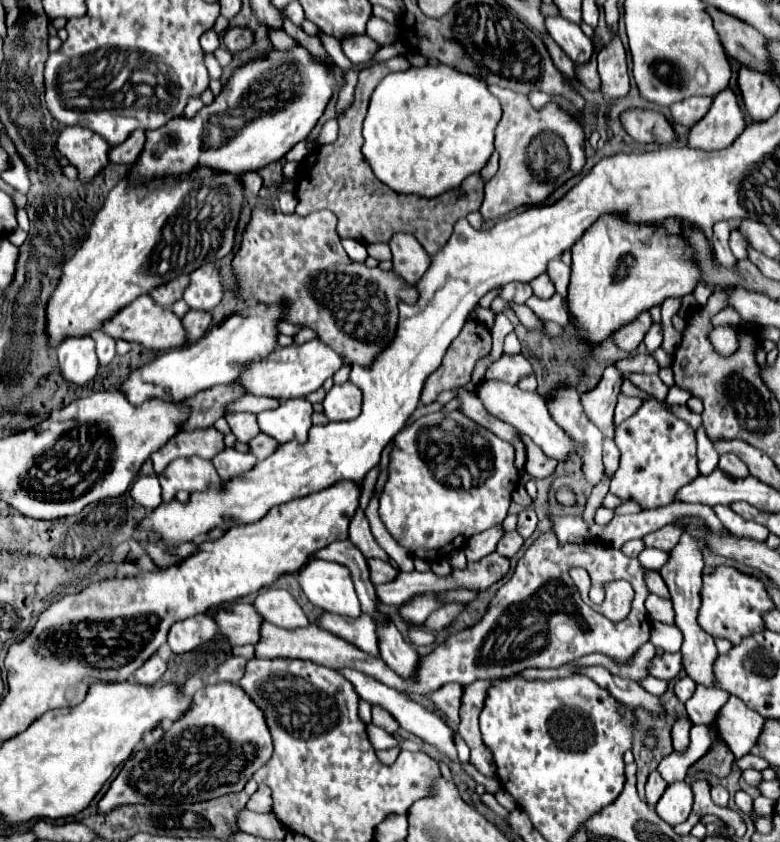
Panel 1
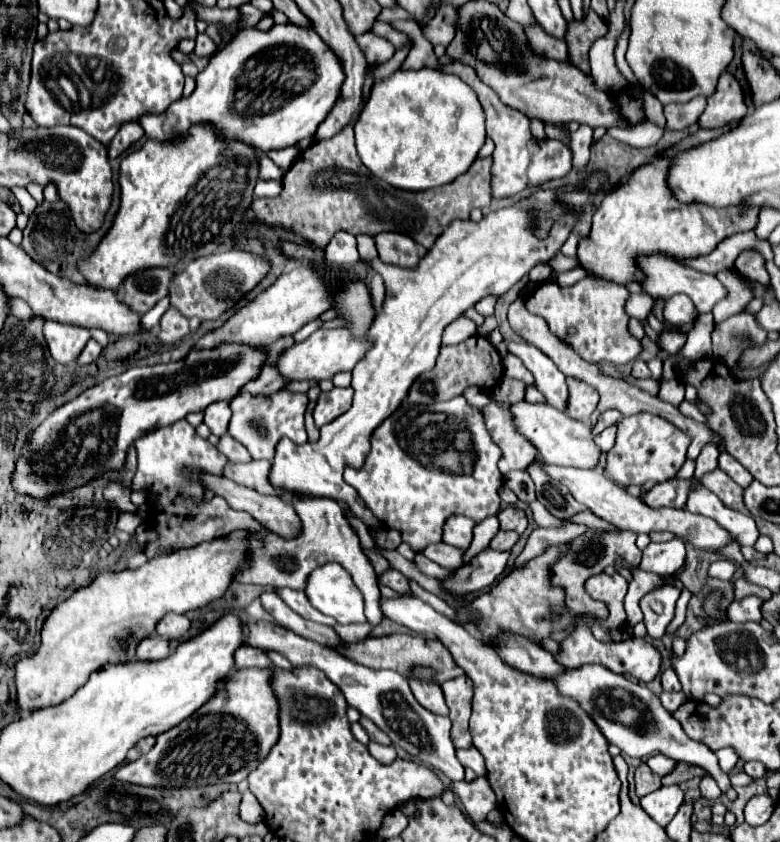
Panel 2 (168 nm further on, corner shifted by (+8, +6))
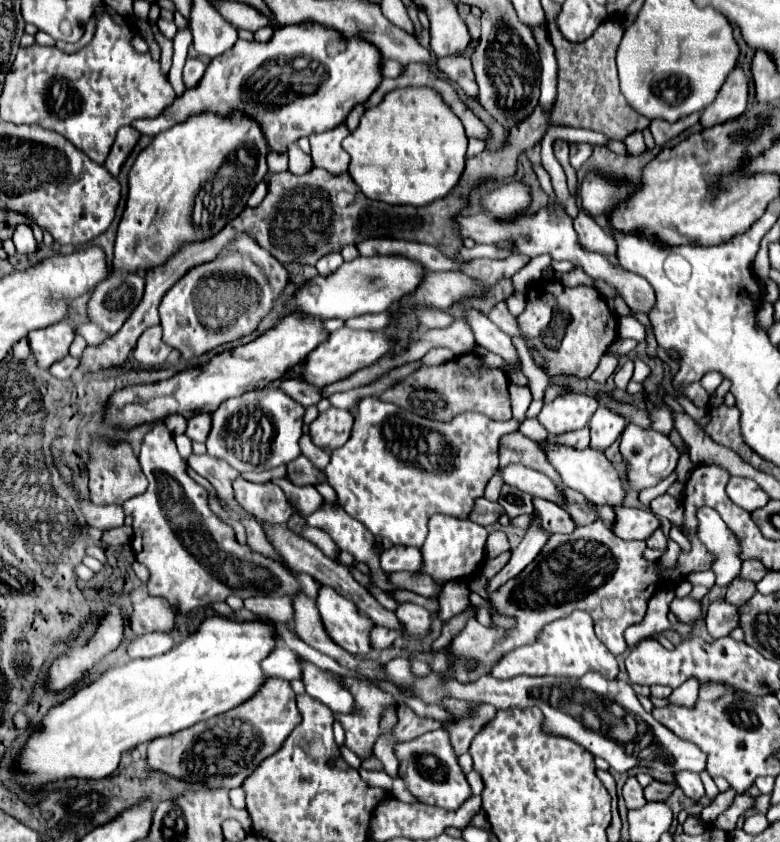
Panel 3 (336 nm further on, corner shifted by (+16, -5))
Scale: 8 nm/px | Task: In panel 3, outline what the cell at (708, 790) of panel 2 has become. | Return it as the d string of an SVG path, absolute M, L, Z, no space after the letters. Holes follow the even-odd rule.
M676 772L674 774L674 782L684 790L684 794L692 800L700 800L704 796L704 786L702 786L702 780L698 774L692 774L692 772Z

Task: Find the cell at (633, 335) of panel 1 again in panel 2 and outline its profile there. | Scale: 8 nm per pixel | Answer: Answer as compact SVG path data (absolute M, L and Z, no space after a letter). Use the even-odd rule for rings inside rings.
M590 277L570 285L540 285L526 297L526 309L534 315L540 315L550 331L558 337L566 337L572 349L588 363L610 361L614 365L624 365L634 361L642 353L642 343L628 331L628 313L626 301L630 291L622 285L594 281Z

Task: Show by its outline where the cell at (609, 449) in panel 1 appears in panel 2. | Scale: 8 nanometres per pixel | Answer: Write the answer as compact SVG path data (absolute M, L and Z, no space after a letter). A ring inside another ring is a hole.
M616 425L604 429L600 435L594 437L594 441L596 441L596 445L600 447L602 453L608 453L614 447L614 437L616 437Z

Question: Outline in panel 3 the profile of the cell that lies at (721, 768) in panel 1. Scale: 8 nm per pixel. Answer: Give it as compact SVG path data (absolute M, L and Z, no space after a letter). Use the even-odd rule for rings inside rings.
M654 780L652 784L648 784L644 788L644 798L648 802L664 802L672 794L674 788L676 788L676 784L662 784L662 782Z

